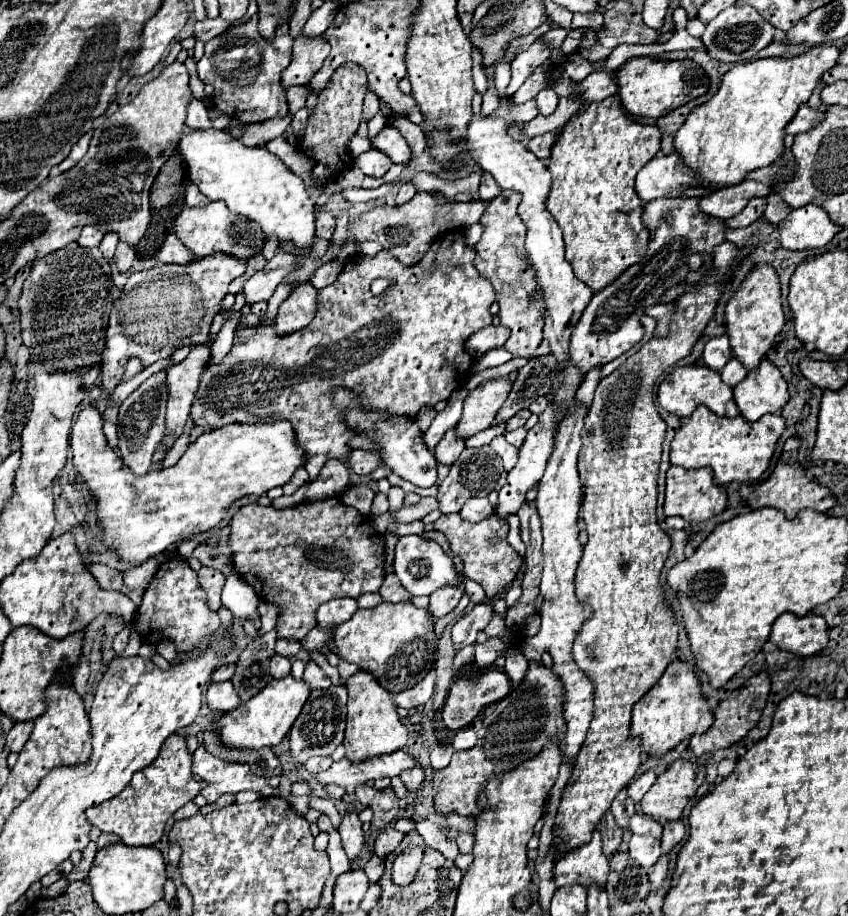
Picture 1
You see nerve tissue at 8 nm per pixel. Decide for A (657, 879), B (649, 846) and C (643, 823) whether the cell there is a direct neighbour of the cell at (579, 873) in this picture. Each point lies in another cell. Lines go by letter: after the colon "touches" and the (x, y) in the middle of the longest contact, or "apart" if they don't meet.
A: apart
B: apart
C: apart

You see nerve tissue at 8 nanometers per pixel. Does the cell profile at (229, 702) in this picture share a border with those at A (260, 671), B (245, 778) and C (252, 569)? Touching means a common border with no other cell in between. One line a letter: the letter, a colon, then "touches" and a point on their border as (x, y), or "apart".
A: touches (235, 692)
B: apart
C: apart

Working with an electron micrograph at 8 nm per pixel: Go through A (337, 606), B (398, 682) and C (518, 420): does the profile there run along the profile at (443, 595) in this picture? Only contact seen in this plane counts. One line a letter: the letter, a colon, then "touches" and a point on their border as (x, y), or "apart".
A: apart
B: touches (431, 614)
C: apart

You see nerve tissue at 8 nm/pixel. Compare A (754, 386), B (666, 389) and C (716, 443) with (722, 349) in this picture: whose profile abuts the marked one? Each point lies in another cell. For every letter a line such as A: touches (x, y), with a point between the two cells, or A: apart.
A: apart
B: touches (709, 367)
C: apart

